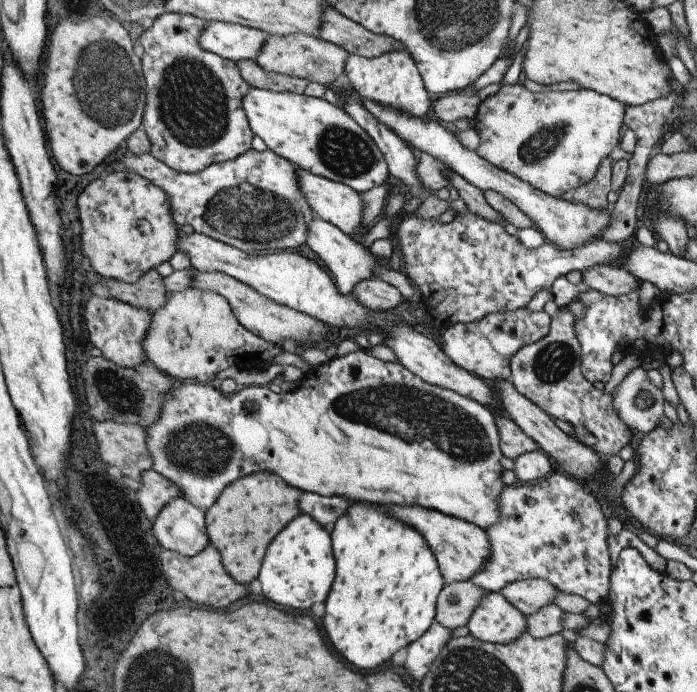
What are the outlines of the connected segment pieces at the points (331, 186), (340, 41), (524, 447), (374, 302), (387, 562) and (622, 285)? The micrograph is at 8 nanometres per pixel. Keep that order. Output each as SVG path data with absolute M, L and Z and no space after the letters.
M298 169L296 172L298 186L316 215L331 222L348 236L363 230L362 200L358 191L306 170Z
M330 5L324 6L318 37L344 48L350 55L366 58L382 56L386 52L394 52L395 49L408 52L408 48L395 38L370 32Z
M506 414L496 417L500 434L500 448L506 458L516 460L521 454L538 450L540 446Z
M378 278L358 282L353 292L358 302L370 310L383 312L394 310L398 306L403 310L409 308L400 290Z
M352 503L335 522L330 533L336 560L336 576L326 598L326 614L322 618L322 628L334 650L362 672L372 672L380 668L400 648L406 648L408 644L418 640L432 626L438 595L445 585L438 560L426 544L422 532L390 516L388 508L390 505L366 506L362 503Z
M602 264L588 268L582 271L582 279L590 289L613 297L628 294L641 286L641 281L620 264Z

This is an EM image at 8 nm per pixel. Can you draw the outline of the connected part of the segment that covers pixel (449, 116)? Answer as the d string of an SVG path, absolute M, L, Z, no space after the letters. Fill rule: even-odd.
M454 91L434 98L433 110L442 124L451 125L459 118L475 118L480 103L476 92Z

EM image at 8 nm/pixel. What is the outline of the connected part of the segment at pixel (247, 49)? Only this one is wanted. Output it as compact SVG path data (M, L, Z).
M208 21L208 26L198 38L198 44L204 50L237 63L239 60L255 61L262 50L262 44L268 38L270 34L258 28L224 21Z

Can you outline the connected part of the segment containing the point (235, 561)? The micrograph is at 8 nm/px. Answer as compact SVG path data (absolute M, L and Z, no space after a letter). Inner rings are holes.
M256 472L236 479L221 492L216 502L205 510L206 529L210 545L222 554L226 572L240 582L250 584L258 578L262 561L270 542L278 533L300 515L299 488L292 488L274 472Z

